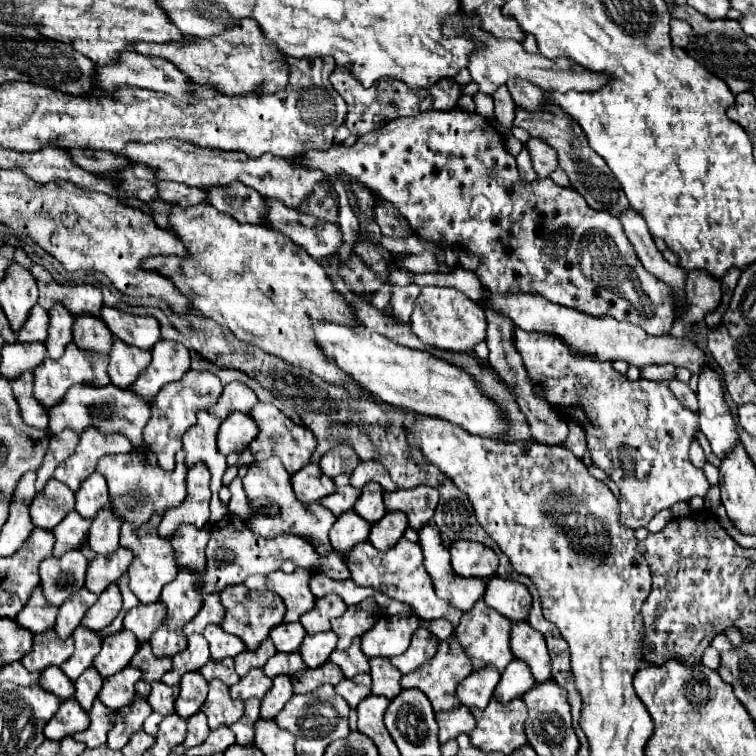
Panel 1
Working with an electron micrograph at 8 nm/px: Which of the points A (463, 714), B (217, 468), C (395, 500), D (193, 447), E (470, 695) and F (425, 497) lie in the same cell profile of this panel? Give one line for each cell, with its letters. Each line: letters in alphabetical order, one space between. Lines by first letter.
A
B D
C F
E

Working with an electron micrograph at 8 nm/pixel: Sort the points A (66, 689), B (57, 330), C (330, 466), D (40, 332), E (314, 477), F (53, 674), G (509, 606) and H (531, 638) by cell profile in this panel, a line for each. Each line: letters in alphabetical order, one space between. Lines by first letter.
A F
B
C
D
E
G
H

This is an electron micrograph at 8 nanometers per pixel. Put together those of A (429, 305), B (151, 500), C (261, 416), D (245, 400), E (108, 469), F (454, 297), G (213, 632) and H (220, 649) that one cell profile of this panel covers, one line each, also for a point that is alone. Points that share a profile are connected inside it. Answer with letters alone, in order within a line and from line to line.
A F
B E
C
D
G H

